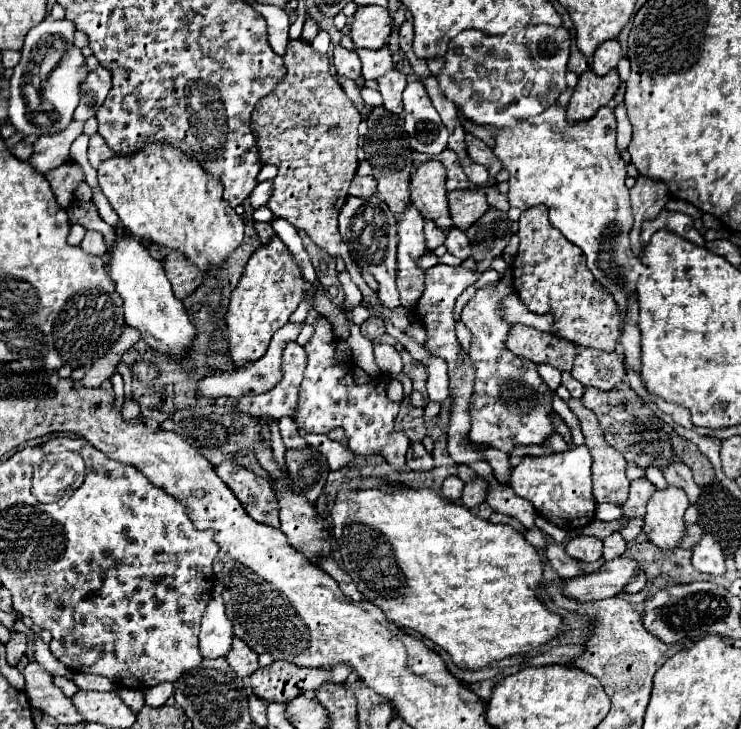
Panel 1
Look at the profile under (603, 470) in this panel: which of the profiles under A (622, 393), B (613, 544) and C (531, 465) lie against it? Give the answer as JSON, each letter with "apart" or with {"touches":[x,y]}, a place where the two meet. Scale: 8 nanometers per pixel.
{"A":{"touches":[602,430]},"B":"apart","C":{"touches":[591,472]}}

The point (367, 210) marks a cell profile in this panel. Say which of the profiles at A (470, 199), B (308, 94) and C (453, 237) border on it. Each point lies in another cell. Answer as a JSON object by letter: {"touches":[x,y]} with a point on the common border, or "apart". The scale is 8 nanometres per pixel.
{"A":"apart","B":{"touches":[344,240]},"C":"apart"}

